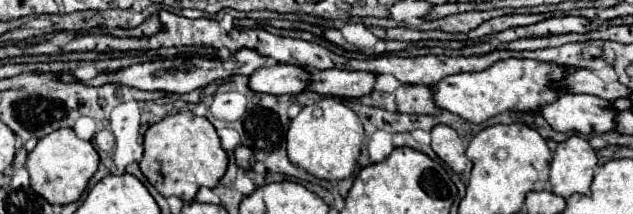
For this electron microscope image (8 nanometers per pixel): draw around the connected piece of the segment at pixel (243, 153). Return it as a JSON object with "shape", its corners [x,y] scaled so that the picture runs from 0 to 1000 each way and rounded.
{"shape":[[[378,682],[371,701],[371,757],[374,757],[374,776],[381,794],[397,794],[400,766],[403,766],[403,729],[400,729],[400,710],[390,682]]]}

